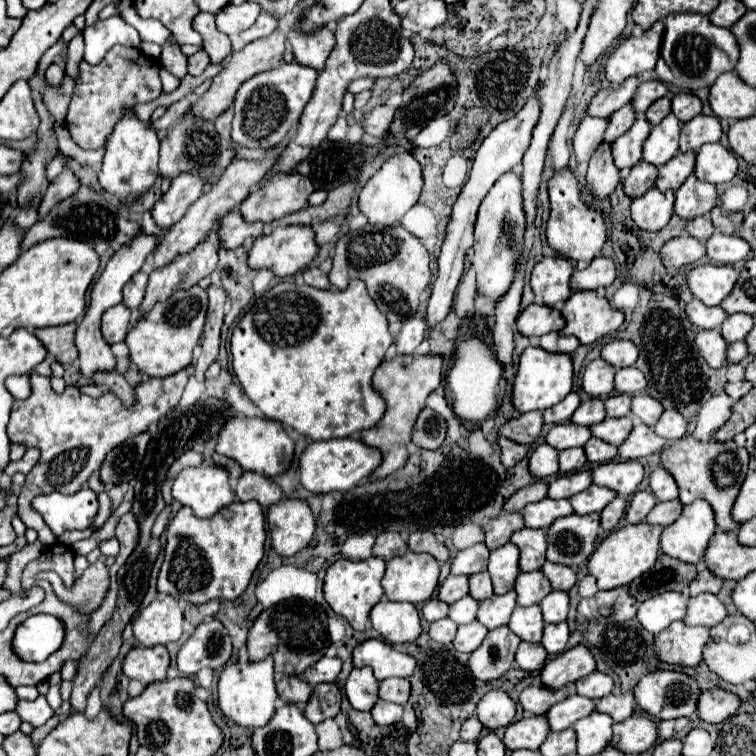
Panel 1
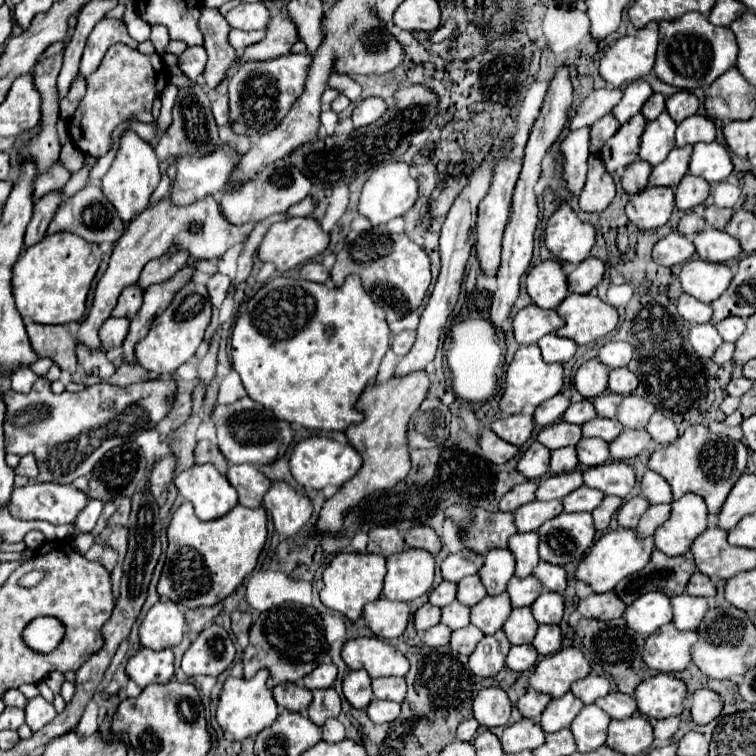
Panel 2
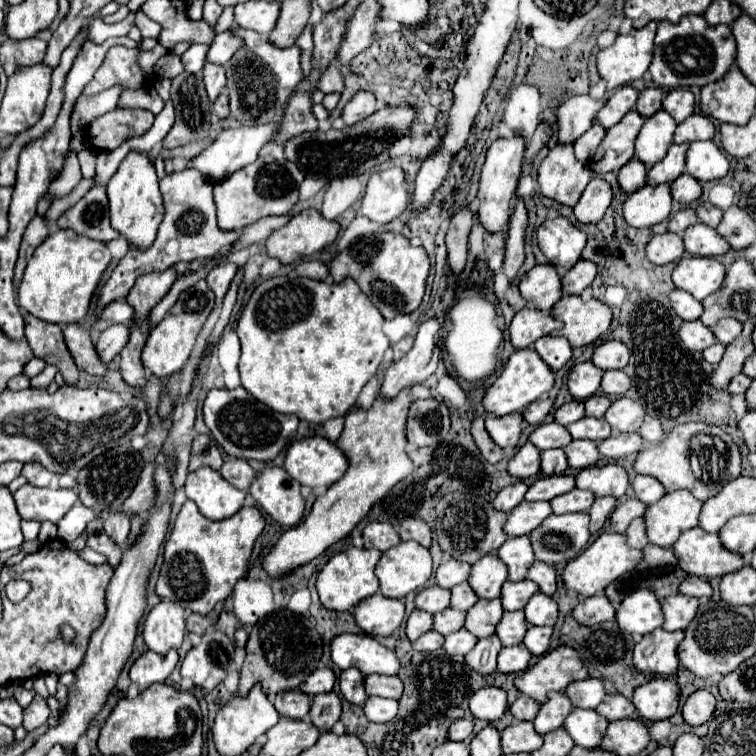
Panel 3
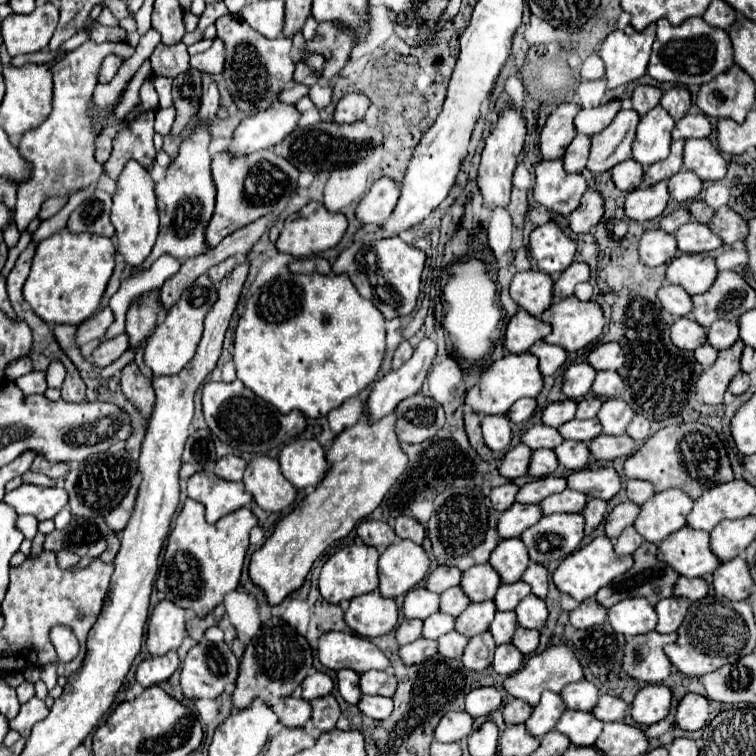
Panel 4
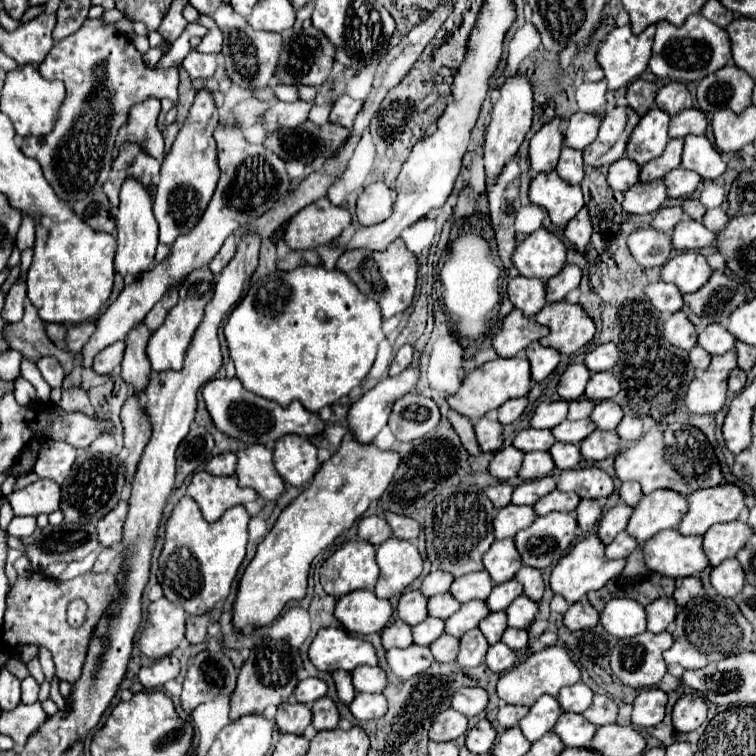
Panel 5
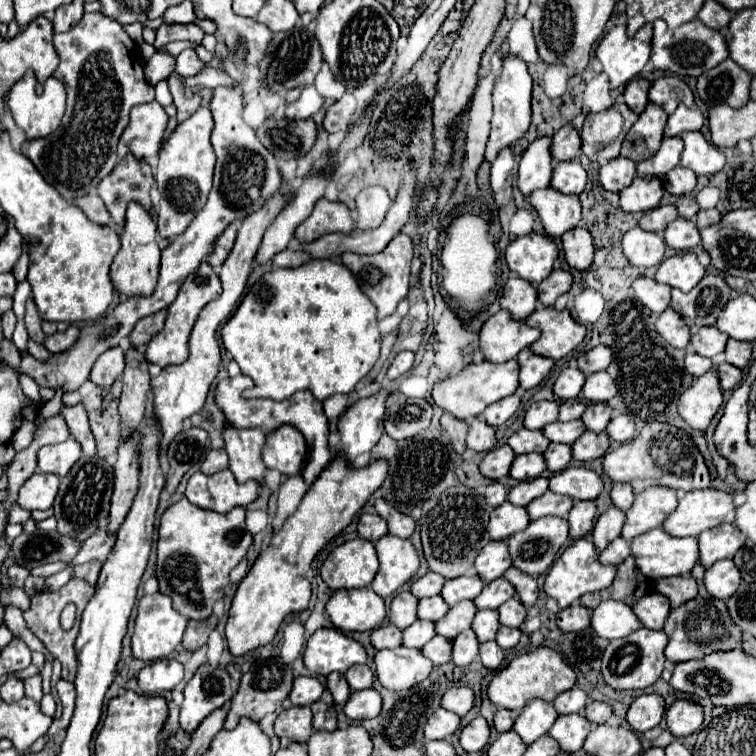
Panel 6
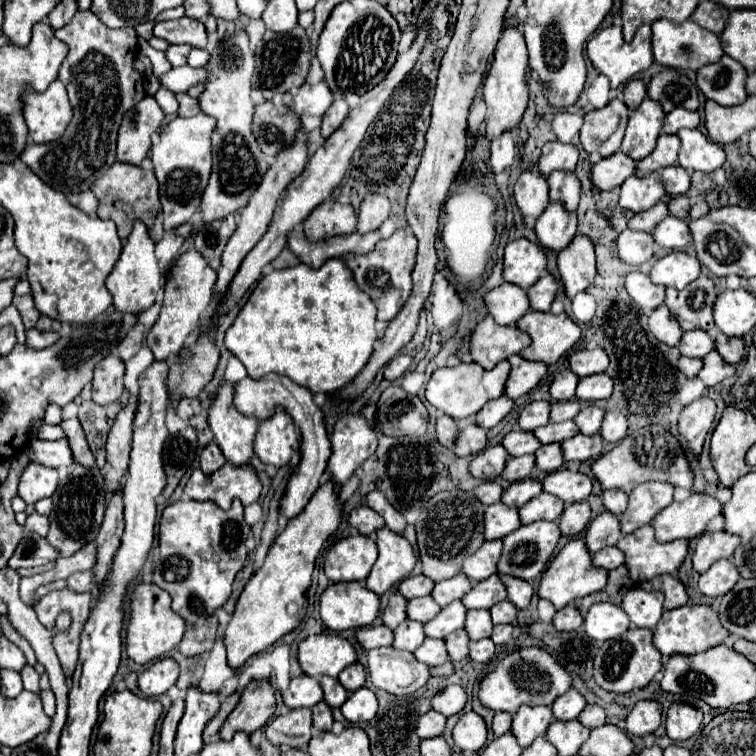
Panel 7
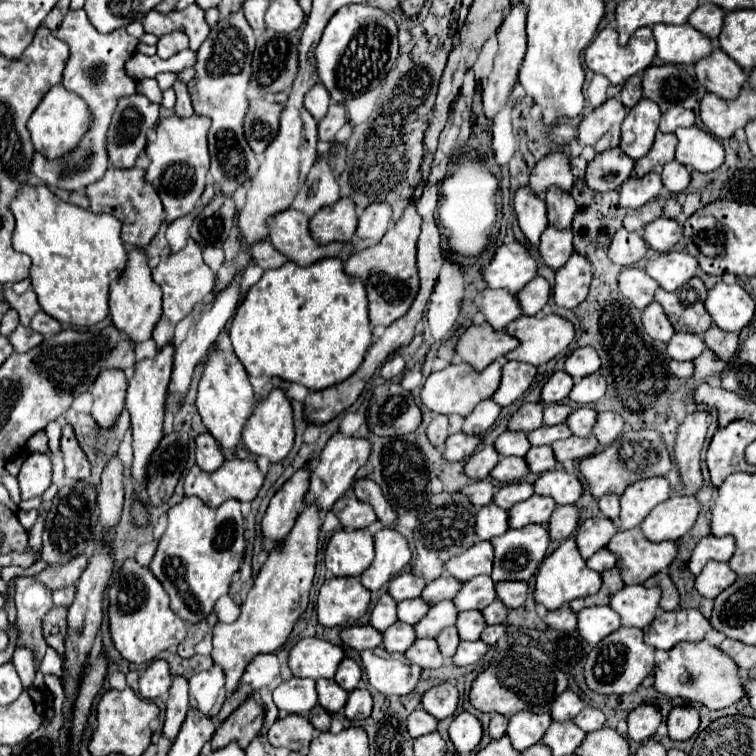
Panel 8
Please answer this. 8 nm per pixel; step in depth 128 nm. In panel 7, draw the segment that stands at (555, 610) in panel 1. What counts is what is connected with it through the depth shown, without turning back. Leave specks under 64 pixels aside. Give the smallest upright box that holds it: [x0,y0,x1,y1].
[490,600,516,624]

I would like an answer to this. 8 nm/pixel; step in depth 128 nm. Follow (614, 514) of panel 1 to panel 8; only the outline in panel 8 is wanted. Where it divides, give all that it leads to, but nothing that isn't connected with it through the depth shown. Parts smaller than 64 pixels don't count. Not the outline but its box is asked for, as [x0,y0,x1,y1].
[548,506,578,540]

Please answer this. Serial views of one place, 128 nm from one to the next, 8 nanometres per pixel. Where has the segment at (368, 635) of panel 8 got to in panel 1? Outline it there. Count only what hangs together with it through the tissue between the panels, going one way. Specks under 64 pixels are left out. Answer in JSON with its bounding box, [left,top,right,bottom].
[422,598,448,624]

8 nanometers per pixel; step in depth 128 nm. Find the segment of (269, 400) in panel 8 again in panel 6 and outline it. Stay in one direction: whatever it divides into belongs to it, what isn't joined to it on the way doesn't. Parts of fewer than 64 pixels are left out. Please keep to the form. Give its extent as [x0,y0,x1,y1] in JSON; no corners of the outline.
[262,424,306,476]

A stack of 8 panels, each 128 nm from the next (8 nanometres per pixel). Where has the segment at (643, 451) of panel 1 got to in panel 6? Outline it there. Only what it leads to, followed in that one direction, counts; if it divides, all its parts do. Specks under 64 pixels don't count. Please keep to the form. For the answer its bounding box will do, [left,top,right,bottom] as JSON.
[572,432,610,462]

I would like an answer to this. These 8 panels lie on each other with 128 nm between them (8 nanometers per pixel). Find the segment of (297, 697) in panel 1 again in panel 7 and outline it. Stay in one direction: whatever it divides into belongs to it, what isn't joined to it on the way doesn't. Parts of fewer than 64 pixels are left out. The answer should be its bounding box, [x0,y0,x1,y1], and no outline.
[266,708,312,750]

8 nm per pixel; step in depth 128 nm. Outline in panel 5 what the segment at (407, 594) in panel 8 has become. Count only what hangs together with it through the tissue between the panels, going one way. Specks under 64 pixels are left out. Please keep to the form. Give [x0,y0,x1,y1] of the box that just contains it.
[420,570,454,596]

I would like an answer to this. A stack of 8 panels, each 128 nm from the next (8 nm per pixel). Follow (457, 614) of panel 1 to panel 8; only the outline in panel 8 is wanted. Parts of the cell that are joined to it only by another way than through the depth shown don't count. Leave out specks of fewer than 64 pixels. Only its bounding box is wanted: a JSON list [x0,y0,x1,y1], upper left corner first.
[382,622,416,652]

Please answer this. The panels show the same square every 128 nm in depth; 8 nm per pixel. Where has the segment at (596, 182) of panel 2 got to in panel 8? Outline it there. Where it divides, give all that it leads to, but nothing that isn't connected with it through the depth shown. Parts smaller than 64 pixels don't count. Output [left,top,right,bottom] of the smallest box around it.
[554,252,592,308]

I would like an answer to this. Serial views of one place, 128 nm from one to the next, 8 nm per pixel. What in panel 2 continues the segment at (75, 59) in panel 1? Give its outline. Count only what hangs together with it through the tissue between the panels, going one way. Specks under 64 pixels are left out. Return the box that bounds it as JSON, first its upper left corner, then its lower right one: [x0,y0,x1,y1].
[60,76,86,120]

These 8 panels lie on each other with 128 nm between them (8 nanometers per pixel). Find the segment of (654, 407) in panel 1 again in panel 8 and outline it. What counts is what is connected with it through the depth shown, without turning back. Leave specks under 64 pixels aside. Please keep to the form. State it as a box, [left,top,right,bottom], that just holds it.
[566,406,596,438]

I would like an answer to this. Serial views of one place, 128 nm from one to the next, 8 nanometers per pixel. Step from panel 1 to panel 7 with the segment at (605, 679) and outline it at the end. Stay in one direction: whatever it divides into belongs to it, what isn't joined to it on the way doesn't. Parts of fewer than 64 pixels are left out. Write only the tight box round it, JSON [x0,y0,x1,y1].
[552,688,586,720]

